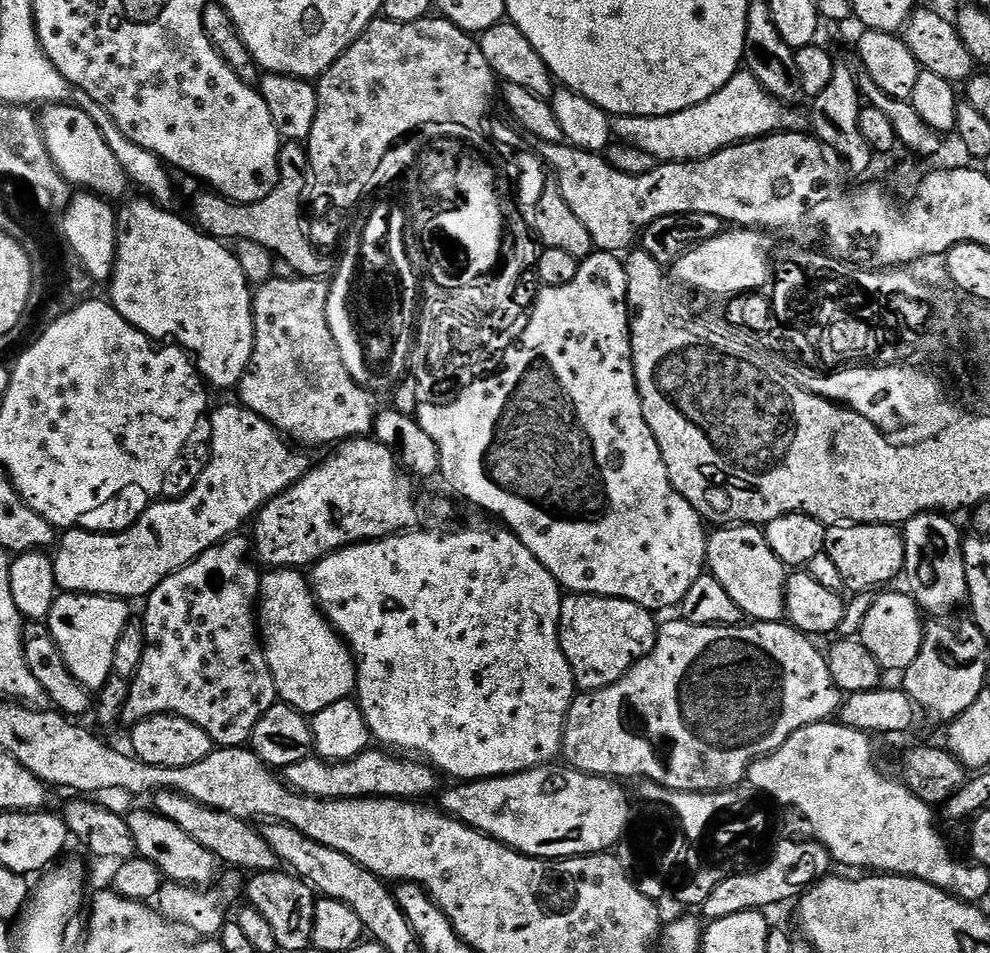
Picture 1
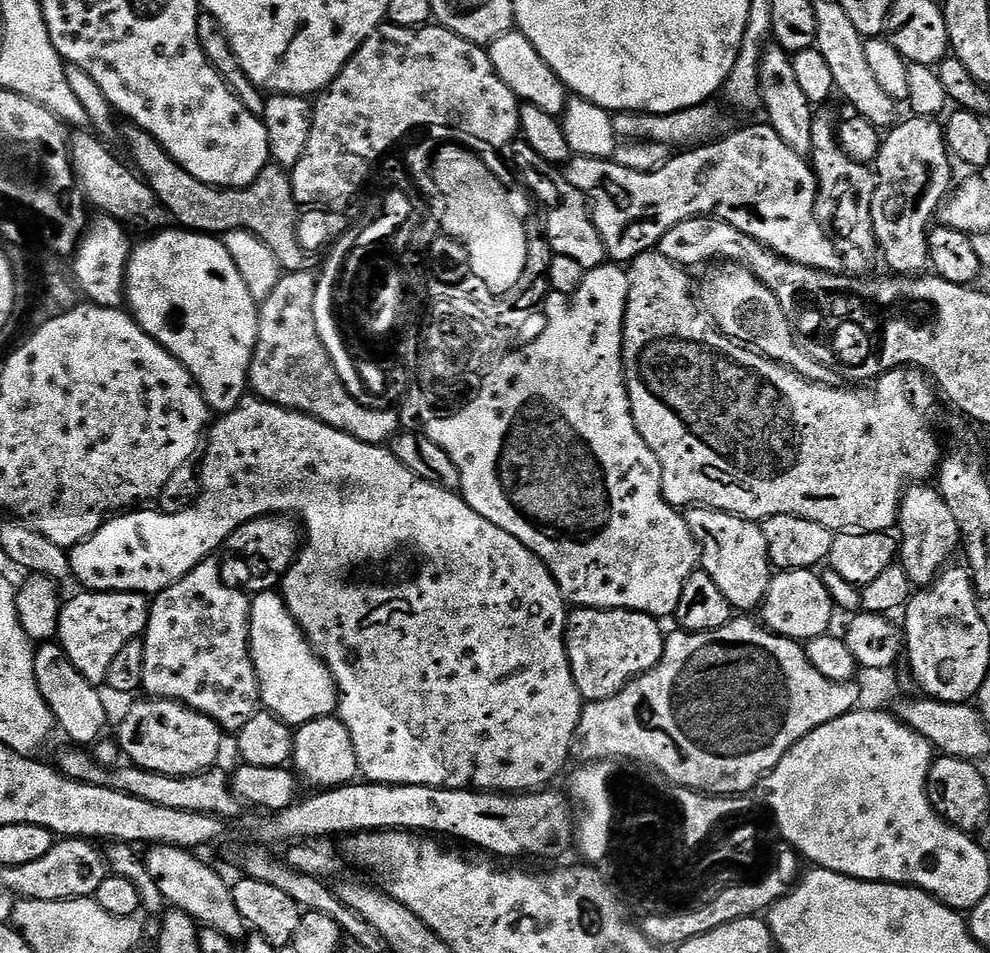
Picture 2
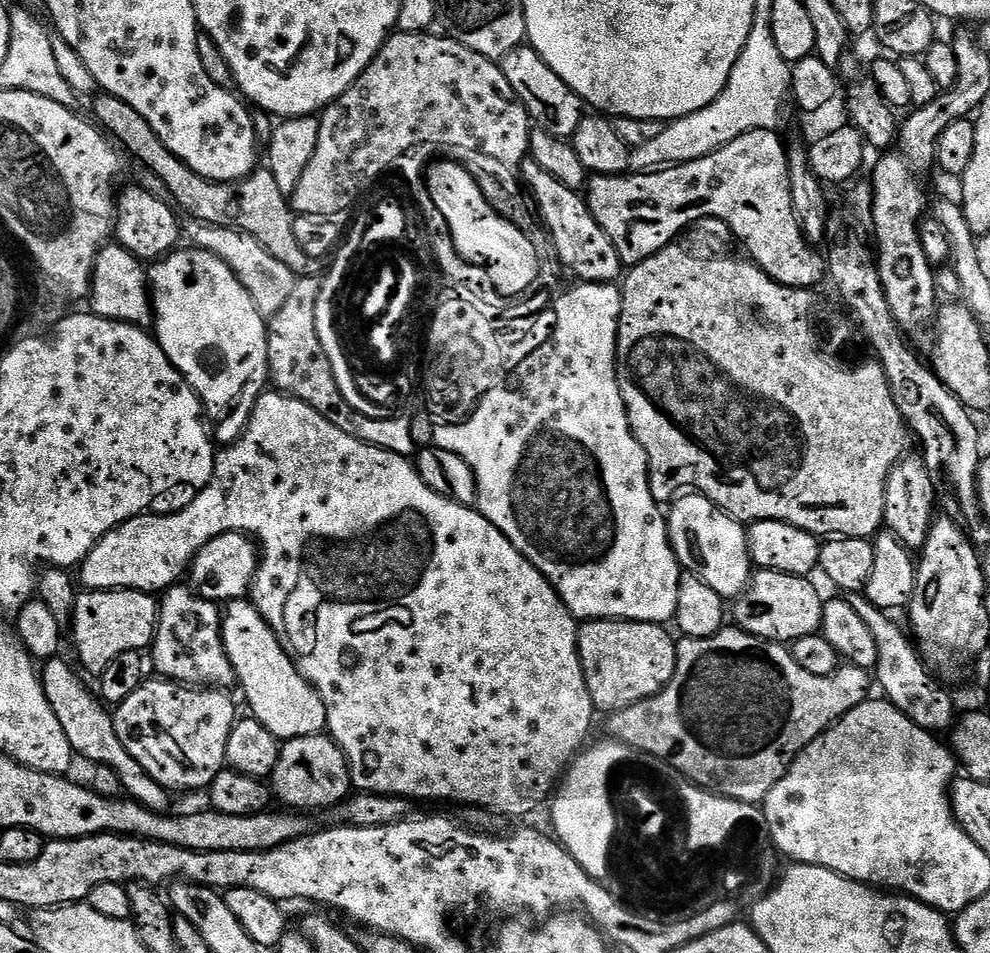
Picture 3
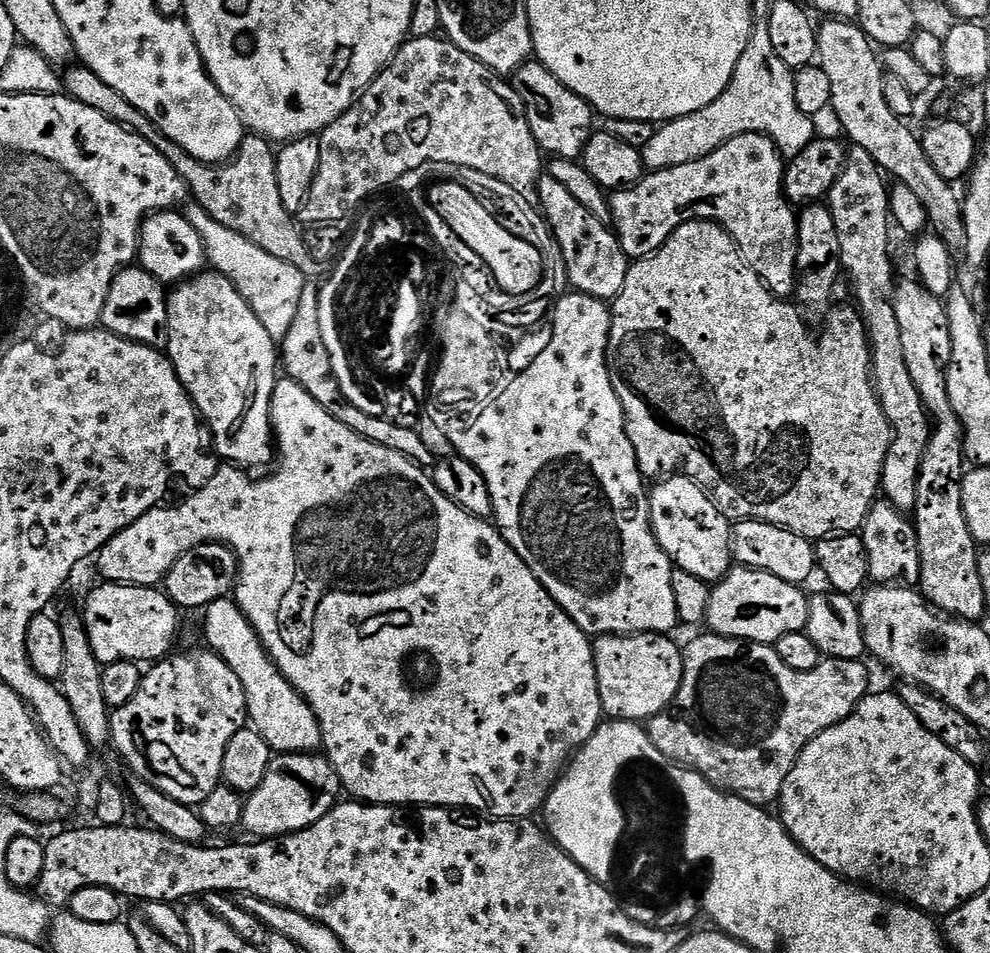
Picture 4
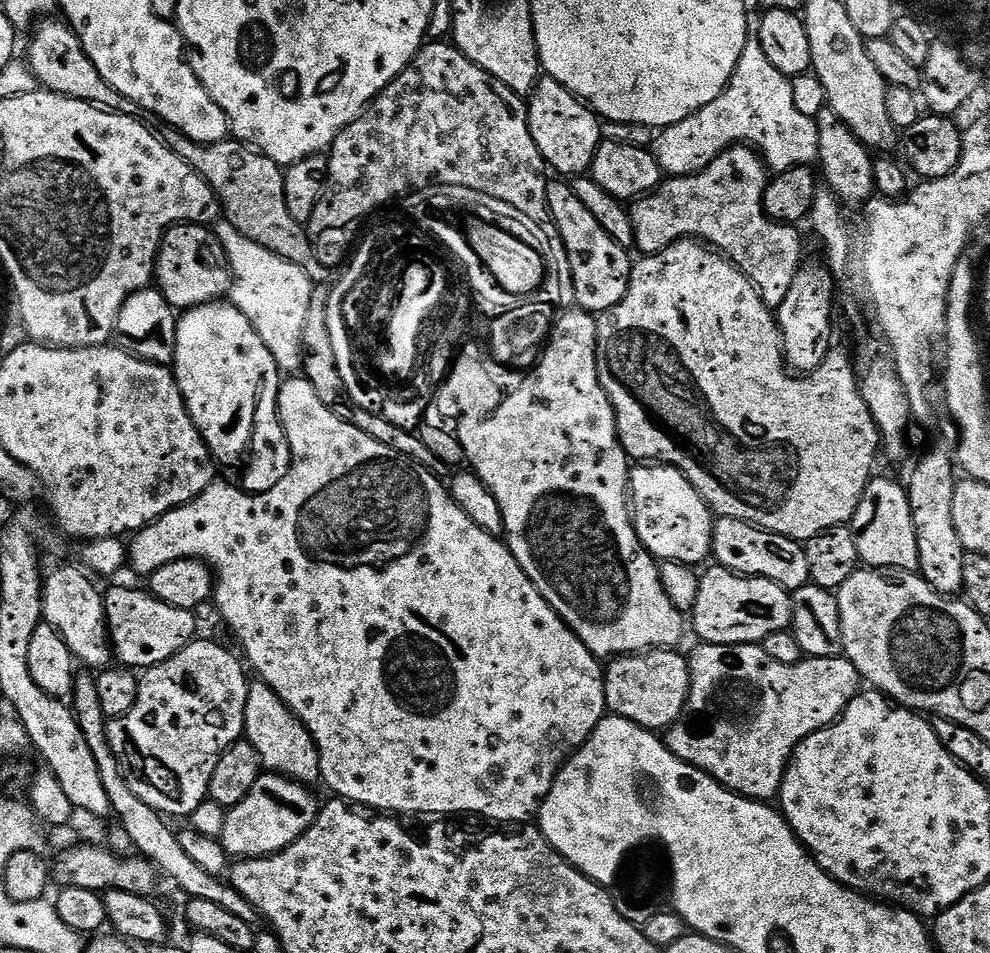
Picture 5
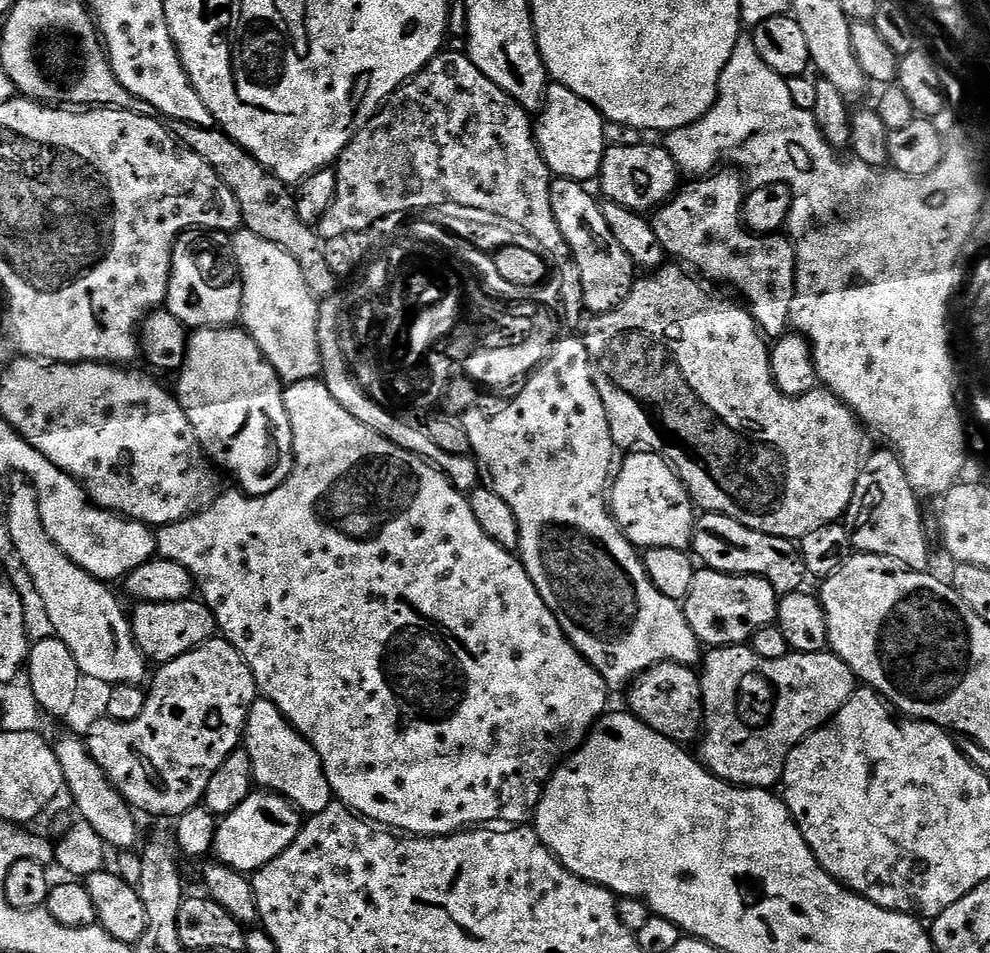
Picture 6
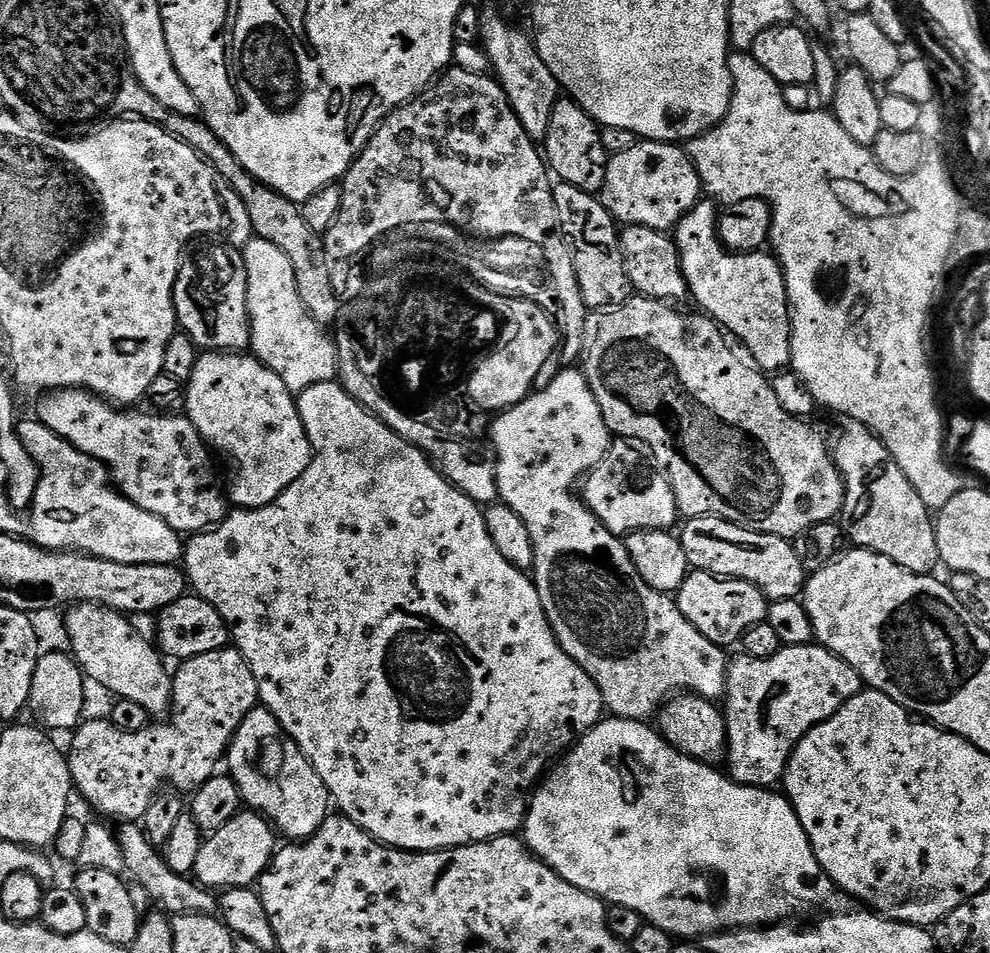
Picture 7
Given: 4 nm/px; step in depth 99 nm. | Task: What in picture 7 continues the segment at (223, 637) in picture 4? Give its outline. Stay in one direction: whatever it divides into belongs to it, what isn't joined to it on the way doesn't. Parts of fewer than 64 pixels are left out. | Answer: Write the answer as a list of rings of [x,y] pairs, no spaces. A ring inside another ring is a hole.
[[[263,706],[253,708],[238,726],[228,745],[226,768],[238,786],[241,801],[260,813],[285,841],[310,839],[330,815],[330,797],[322,778],[318,778],[300,747],[284,733],[274,714]]]

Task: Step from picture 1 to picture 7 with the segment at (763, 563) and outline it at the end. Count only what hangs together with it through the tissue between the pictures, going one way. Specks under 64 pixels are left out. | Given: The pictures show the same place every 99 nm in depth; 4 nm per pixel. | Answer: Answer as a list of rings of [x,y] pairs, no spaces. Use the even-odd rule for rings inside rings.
[[[613,443],[602,462],[598,462],[598,466],[588,473],[582,484],[582,499],[588,509],[615,536],[621,538],[627,537],[630,532],[663,532],[671,529],[671,524],[678,520],[676,499],[667,476],[655,471],[652,473],[643,455],[645,453],[631,443]]]

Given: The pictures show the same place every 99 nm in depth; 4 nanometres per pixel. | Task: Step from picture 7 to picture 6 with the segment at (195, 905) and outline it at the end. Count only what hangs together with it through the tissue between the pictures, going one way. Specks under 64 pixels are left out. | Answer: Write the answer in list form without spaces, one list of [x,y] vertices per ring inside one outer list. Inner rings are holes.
[[[64,736],[60,741],[55,741],[54,747],[64,775],[64,788],[76,803],[75,811],[79,819],[89,823],[109,849],[134,847],[140,836],[140,828],[136,825],[137,813],[121,792],[109,782],[102,768],[92,760],[87,743],[81,737],[79,740],[76,736]]]

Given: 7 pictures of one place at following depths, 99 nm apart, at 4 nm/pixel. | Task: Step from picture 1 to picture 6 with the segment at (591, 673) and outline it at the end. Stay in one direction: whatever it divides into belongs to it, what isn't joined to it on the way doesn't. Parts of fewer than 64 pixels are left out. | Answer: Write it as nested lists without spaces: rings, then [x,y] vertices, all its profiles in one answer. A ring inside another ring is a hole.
[[[655,664],[637,676],[627,689],[627,711],[637,716],[646,726],[650,726],[658,734],[675,740],[681,746],[688,746],[701,735],[704,722],[704,699],[700,677],[689,665]]]

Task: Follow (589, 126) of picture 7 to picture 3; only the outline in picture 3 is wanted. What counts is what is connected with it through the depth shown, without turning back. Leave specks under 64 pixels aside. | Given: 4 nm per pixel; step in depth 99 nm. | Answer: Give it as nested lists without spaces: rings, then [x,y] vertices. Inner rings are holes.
[[[521,46],[510,50],[499,61],[499,66],[506,74],[506,82],[514,86],[514,94],[526,106],[528,119],[535,127],[546,130],[552,136],[570,138],[578,128],[578,122],[586,114],[586,105],[574,91],[550,66],[539,56],[531,46]]]

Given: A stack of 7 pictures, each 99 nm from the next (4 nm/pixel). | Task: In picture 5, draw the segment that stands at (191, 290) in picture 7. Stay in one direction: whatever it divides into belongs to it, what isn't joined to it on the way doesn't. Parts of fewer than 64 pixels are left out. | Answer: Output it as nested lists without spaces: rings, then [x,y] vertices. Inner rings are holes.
[[[200,222],[173,224],[164,233],[164,241],[160,244],[160,253],[156,255],[155,287],[177,310],[197,308],[203,304],[211,304],[213,300],[224,300],[232,290],[232,267],[226,258],[226,250],[219,238],[216,237],[215,231],[211,227],[203,228],[204,226]]]

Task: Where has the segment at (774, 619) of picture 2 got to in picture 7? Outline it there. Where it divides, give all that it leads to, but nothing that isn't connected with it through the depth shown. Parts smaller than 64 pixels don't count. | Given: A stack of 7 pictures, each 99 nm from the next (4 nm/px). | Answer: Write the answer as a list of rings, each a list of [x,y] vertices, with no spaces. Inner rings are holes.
[[[689,571],[679,592],[674,596],[680,612],[710,642],[721,646],[735,645],[754,626],[768,619],[769,599],[758,586],[745,580],[730,580],[722,576],[711,576],[709,572]]]

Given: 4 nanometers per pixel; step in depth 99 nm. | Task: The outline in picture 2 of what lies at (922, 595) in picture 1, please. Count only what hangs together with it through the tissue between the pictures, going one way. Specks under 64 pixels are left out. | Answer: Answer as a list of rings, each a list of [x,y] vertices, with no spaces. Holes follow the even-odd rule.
[[[916,482],[905,491],[900,504],[898,521],[898,560],[906,570],[913,586],[927,586],[944,571],[952,551],[961,547],[960,527],[954,522],[954,513],[940,497],[935,487]]]

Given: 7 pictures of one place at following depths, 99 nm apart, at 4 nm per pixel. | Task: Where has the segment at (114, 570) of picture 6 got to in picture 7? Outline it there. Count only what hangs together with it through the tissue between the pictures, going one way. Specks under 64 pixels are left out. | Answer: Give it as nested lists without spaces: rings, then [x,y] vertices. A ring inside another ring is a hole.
[[[52,436],[52,456],[56,463],[52,466],[52,477],[45,479],[34,494],[28,516],[28,532],[31,543],[39,548],[54,552],[78,552],[96,556],[99,560],[109,560],[119,564],[175,564],[181,563],[185,541],[181,533],[175,532],[162,518],[137,508],[134,502],[124,497],[112,482],[108,466],[101,460],[94,460],[61,436]]]

